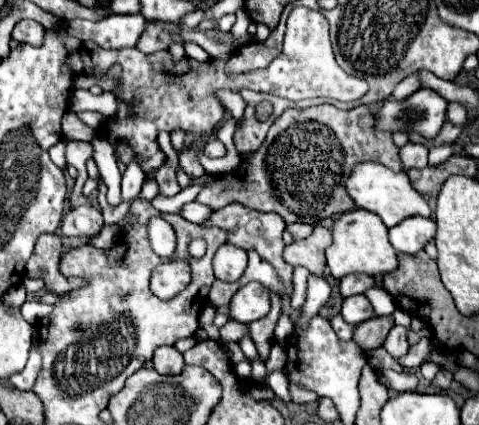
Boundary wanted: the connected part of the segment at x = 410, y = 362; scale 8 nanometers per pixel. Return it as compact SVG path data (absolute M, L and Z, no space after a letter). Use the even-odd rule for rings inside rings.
M422 338L418 344L414 344L412 348L410 348L410 354L406 354L404 358L400 358L398 362L404 366L404 368L408 368L408 370L416 370L416 368L420 368L420 364L428 358L428 354L430 354L430 338Z

